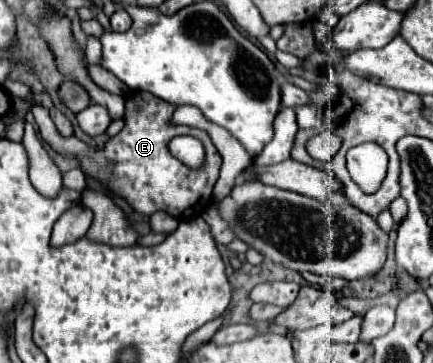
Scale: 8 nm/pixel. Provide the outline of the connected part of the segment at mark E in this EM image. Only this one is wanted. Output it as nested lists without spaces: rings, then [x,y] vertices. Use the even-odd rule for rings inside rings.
[[[130,91],[126,95],[126,113],[124,113],[122,131],[110,137],[104,149],[92,149],[90,145],[84,145],[76,137],[60,137],[48,109],[42,109],[40,105],[32,107],[32,114],[41,138],[54,151],[74,157],[80,163],[86,177],[94,177],[108,191],[122,197],[136,213],[152,215],[156,211],[164,211],[176,219],[192,219],[192,217],[200,217],[212,203],[212,189],[220,175],[222,157],[204,131],[184,125],[174,125],[172,113],[174,113],[174,105],[154,97],[152,93]],[[174,135],[194,135],[196,139],[202,141],[206,157],[200,169],[190,169],[170,155],[166,143]],[[144,169],[150,177],[144,177]]]

